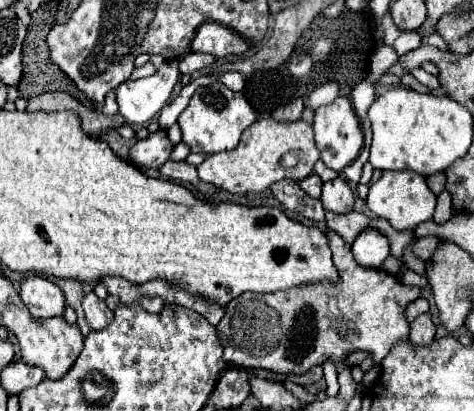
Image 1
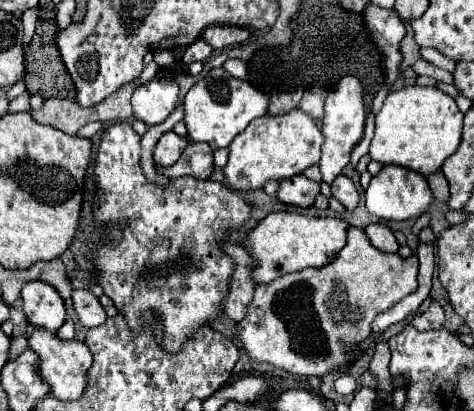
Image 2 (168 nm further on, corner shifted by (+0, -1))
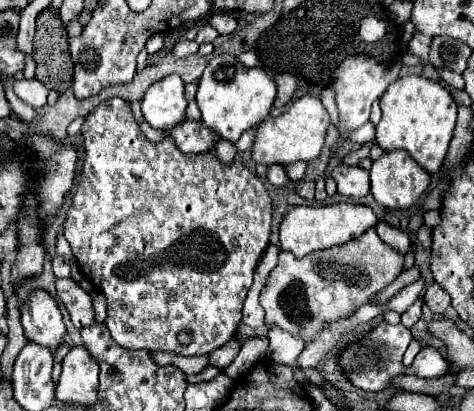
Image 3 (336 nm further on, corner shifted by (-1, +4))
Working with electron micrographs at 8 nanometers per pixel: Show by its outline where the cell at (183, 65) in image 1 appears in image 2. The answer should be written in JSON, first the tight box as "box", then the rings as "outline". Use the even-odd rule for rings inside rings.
{"box":[183,39,213,63],"outline":[[[197,39],[197,41],[193,41],[193,43],[185,49],[185,53],[183,53],[183,63],[205,61],[205,59],[211,55],[211,51],[213,51],[213,47],[211,47],[207,41]]]}

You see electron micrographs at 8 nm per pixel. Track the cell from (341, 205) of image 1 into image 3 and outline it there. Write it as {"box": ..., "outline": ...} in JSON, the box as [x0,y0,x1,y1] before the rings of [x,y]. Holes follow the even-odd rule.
{"box":[332,164,370,198],"outline":[[[338,164],[332,170],[332,178],[338,184],[338,194],[350,196],[350,198],[362,198],[370,192],[370,180],[368,172],[362,170],[360,166],[348,166],[348,164]]]}

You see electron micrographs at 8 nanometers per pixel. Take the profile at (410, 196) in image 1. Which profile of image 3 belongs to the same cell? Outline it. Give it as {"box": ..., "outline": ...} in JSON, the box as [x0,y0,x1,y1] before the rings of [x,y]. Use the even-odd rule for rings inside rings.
{"box":[370,150,430,210],"outline":[[[394,150],[394,152],[384,152],[370,170],[370,192],[374,196],[374,200],[386,208],[386,210],[402,210],[402,208],[410,208],[418,202],[418,198],[424,194],[424,190],[430,184],[430,174],[426,170],[422,170],[408,152],[404,150]]]}

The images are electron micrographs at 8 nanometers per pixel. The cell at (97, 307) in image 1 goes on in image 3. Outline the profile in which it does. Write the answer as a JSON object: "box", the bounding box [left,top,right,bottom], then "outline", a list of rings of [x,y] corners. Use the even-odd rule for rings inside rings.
{"box":[56,278,96,328],"outline":[[[72,278],[56,280],[56,290],[58,290],[58,298],[66,304],[76,328],[86,328],[94,324],[96,312],[94,312],[94,302],[90,292],[86,292]]]}

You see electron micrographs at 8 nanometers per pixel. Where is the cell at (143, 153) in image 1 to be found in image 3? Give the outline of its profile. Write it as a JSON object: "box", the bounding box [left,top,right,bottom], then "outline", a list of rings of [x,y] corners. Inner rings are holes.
{"box":[170,122,218,154],"outline":[[[182,122],[176,128],[172,128],[170,136],[184,154],[206,152],[218,140],[218,136],[210,128],[204,128],[202,122]]]}

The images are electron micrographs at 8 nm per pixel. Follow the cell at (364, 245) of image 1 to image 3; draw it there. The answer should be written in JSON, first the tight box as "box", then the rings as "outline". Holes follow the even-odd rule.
{"box":[376,220,410,254],"outline":[[[380,220],[380,222],[376,224],[376,232],[378,232],[380,240],[384,240],[388,246],[396,248],[396,250],[402,252],[402,254],[408,252],[408,248],[410,248],[410,236],[408,236],[404,230],[392,228],[392,226],[388,226],[384,220]]]}

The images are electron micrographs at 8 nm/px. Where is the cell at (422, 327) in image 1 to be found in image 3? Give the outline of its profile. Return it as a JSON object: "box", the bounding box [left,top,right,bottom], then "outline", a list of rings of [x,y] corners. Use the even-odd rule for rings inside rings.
{"box":[424,284,450,314],"outline":[[[430,284],[430,286],[426,288],[424,302],[426,302],[426,306],[428,306],[434,314],[442,314],[442,312],[450,306],[450,296],[448,296],[438,284]]]}

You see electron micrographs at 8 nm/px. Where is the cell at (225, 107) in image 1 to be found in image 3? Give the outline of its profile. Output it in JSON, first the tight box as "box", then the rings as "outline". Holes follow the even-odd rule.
{"box":[196,54,276,142],"outline":[[[220,54],[214,56],[200,82],[196,92],[196,102],[202,114],[202,124],[228,142],[236,142],[240,134],[248,128],[254,128],[260,120],[270,114],[272,102],[276,96],[276,84],[272,76],[262,68],[244,68],[236,56]]]}

